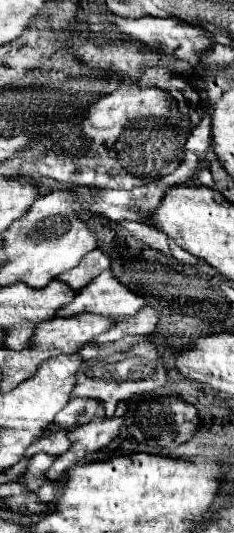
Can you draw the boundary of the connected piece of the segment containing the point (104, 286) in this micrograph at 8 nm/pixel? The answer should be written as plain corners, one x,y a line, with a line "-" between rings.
108,269
86,287
82,287
74,303
64,309
62,315
78,315
90,311
104,317
128,317
136,315
146,303
146,297
130,291
130,287
120,283

